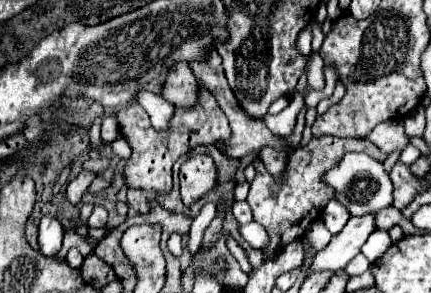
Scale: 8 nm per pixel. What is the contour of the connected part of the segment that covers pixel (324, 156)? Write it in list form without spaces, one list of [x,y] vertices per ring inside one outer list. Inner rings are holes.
[[[314,137],[306,147],[296,149],[286,165],[286,177],[272,177],[262,161],[256,157],[254,159],[254,167],[256,167],[256,177],[250,183],[250,193],[248,193],[248,205],[252,207],[254,213],[254,221],[264,225],[264,229],[270,235],[270,245],[264,249],[268,259],[274,259],[276,255],[280,255],[280,251],[284,249],[286,243],[302,237],[308,229],[308,225],[312,221],[316,221],[320,217],[320,209],[324,209],[326,201],[332,199],[336,195],[336,191],[332,187],[328,187],[322,177],[326,175],[326,171],[330,171],[332,167],[338,165],[338,161],[350,153],[350,151],[362,151],[370,157],[374,157],[376,161],[384,161],[388,155],[384,151],[380,151],[372,141],[368,139],[342,139],[342,137]]]

